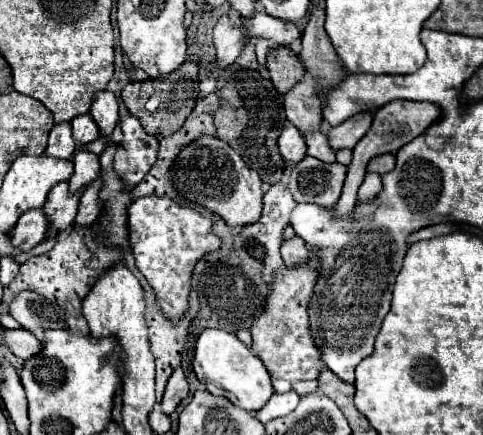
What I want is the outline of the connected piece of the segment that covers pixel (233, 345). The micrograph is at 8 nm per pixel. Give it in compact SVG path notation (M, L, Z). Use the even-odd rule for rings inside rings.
M206 328L198 336L192 368L210 394L226 396L234 406L244 410L258 410L274 394L268 370L264 368L262 360L246 344L242 344L236 334L220 328Z

